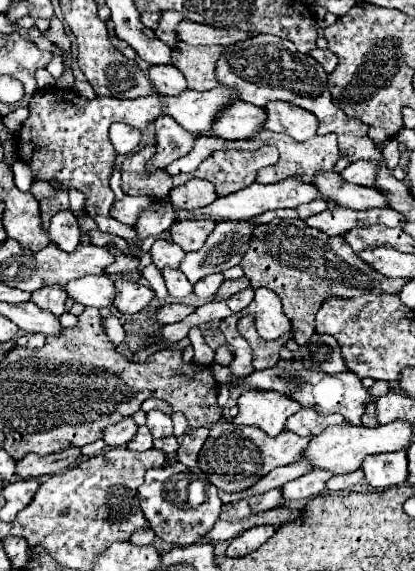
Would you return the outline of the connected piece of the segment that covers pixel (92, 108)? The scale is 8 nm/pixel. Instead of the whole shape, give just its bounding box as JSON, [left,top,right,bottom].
[17,85,235,253]

